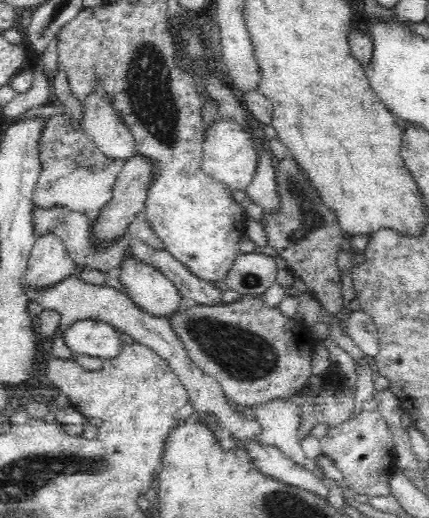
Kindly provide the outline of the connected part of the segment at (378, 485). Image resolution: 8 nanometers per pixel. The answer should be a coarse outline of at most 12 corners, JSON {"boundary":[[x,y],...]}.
{"boundary":[[374,396],[319,439],[359,495],[388,497],[396,445]]}

